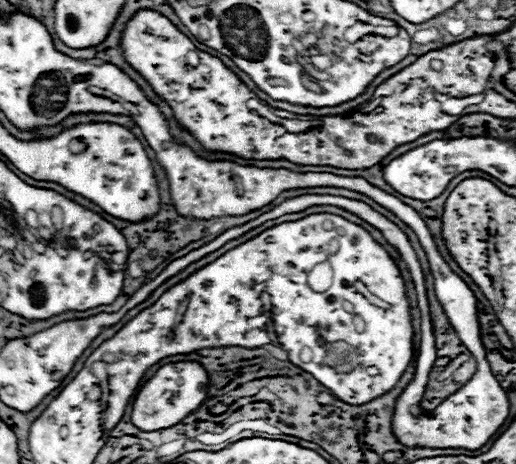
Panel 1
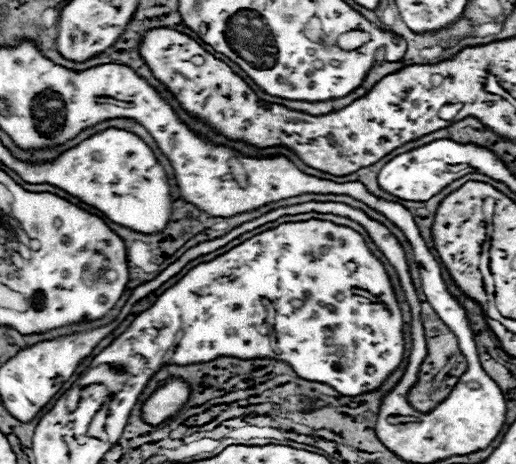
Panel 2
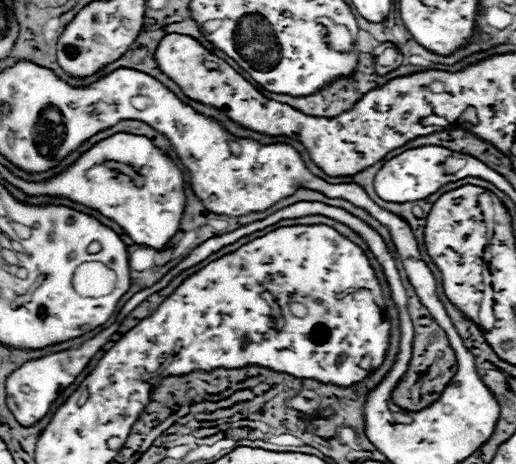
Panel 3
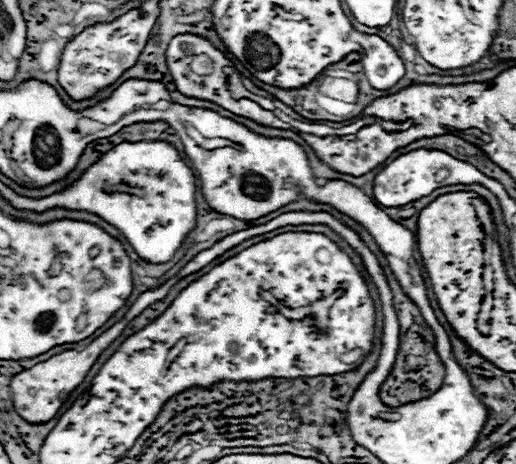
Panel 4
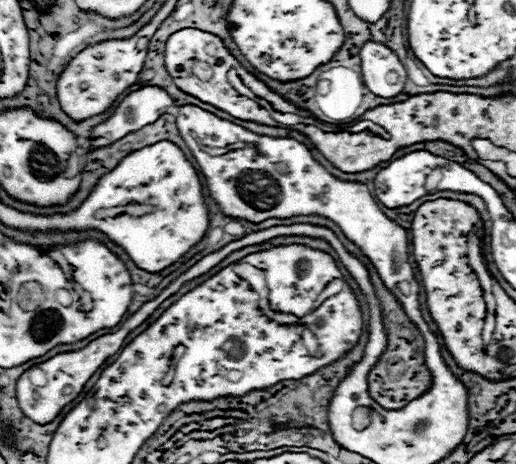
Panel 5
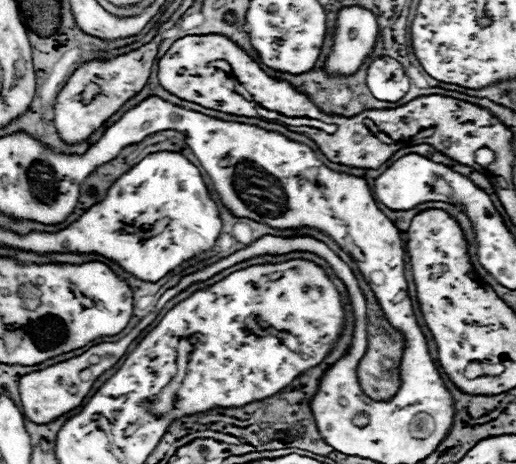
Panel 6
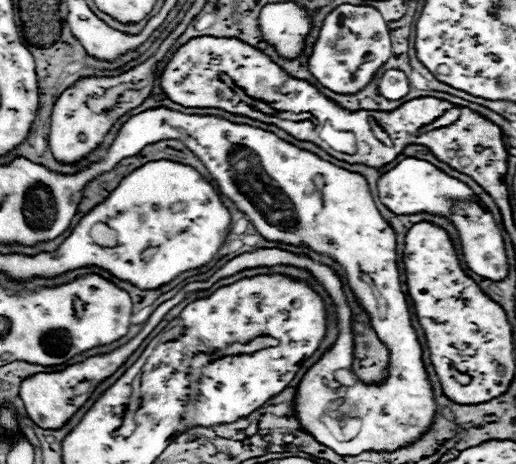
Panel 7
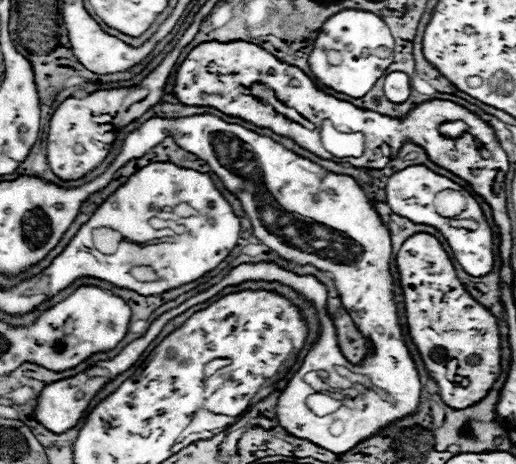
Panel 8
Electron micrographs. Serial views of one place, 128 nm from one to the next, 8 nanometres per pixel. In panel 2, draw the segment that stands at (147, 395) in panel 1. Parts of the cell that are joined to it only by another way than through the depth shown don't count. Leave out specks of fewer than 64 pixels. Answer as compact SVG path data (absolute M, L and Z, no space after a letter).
M168 380L164 386L160 386L144 404L142 408L142 418L148 424L160 424L172 414L180 410L180 406L188 400L190 388L188 384L180 380Z

